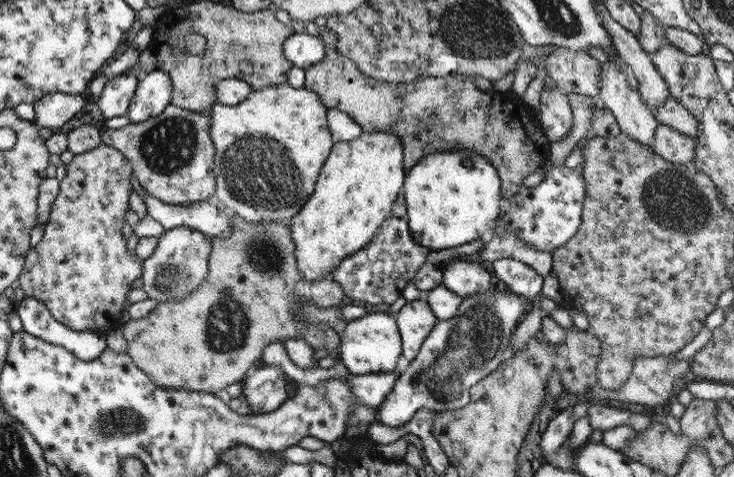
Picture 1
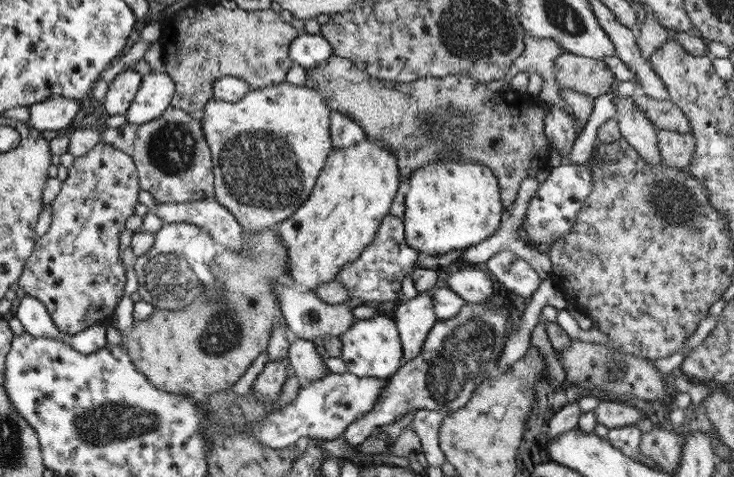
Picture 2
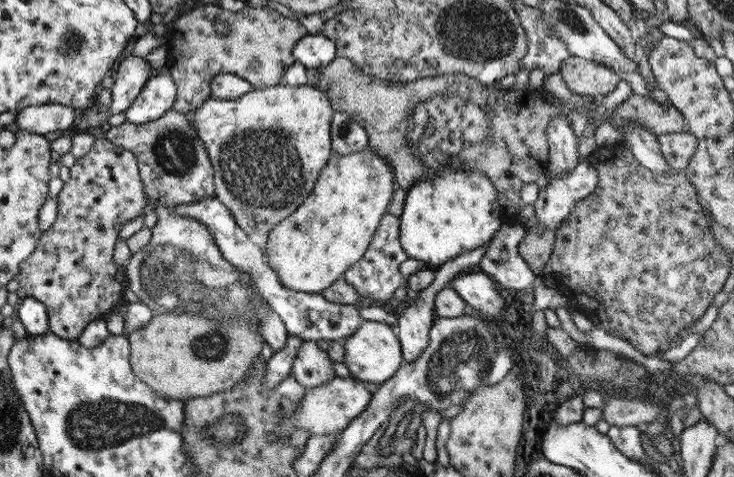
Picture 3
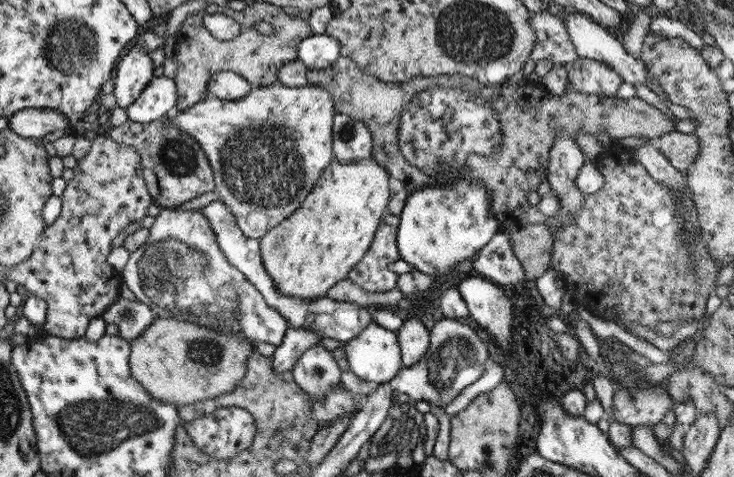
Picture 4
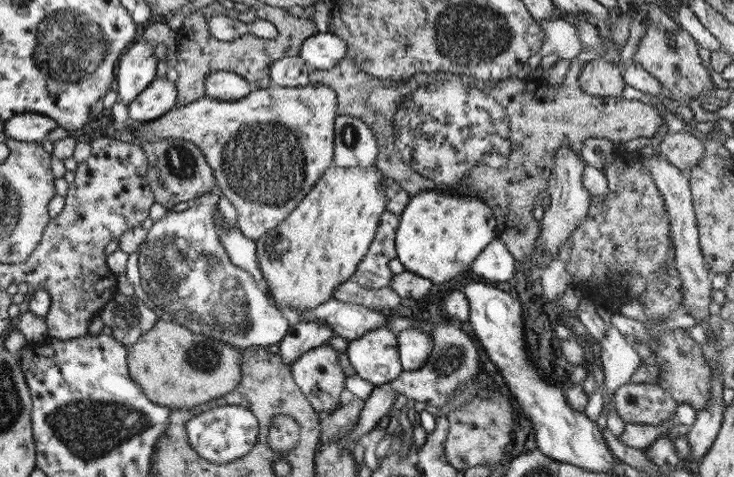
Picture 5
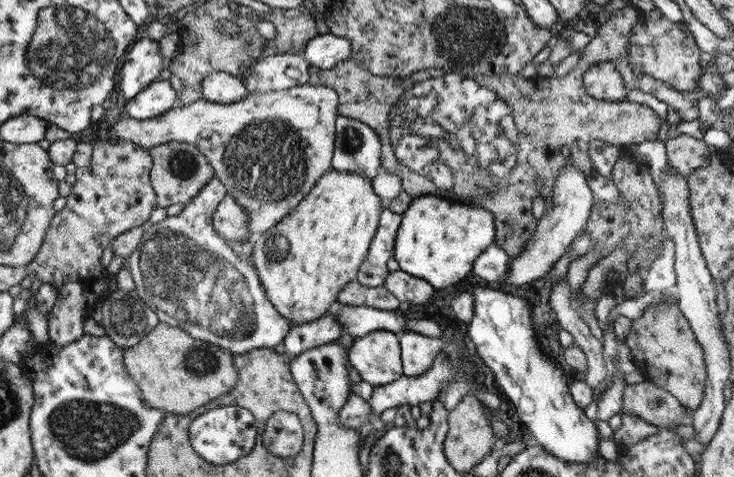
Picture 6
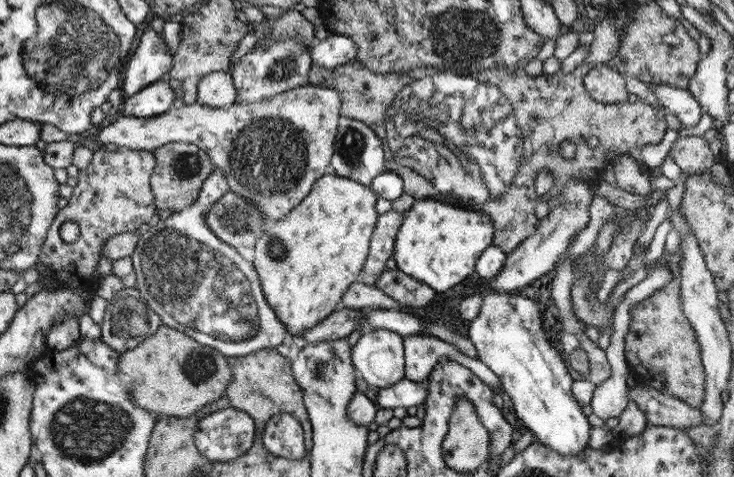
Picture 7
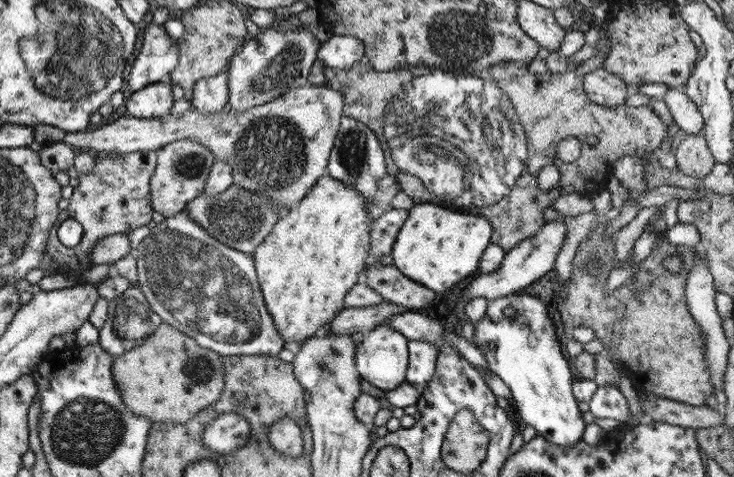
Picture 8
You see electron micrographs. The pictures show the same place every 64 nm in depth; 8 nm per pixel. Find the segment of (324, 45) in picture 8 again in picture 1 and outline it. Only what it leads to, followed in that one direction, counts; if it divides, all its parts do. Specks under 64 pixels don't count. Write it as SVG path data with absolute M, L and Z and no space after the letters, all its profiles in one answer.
M294 33L287 38L283 51L292 66L301 69L308 69L310 66L318 64L327 55L320 37L308 33Z

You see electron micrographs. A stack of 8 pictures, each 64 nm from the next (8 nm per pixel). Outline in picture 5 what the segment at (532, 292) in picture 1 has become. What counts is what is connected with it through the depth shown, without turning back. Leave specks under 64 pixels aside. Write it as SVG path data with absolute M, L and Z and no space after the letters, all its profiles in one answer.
M495 238L482 250L470 269L482 280L492 282L514 282L518 276L517 259L508 252L500 238Z

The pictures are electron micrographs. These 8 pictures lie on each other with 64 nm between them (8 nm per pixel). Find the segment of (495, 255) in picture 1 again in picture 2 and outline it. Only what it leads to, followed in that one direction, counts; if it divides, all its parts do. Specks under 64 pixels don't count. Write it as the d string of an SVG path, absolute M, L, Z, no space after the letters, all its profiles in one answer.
M536 177L524 178L522 182L520 182L520 188L518 190L517 199L510 205L508 208L504 208L502 214L502 223L500 229L494 232L494 235L486 238L486 240L482 241L480 244L477 244L473 247L468 247L465 252L461 255L460 258L456 259L452 263L452 268L448 267L446 270L441 269L438 270L438 280L437 283L433 286L432 289L426 290L423 292L419 292L416 297L408 300L404 300L402 304L398 307L395 313L395 323L398 327L399 337L402 345L402 356L403 360L410 361L416 358L420 351L423 349L424 343L426 342L426 337L430 332L430 329L438 324L438 318L433 308L433 293L439 287L444 286L447 281L447 275L449 272L452 272L455 268L462 264L472 264L476 265L478 262L486 262L491 256L494 256L496 252L500 252L502 249L508 249L512 252L515 252L517 256L524 255L525 259L528 261L528 264L531 264L534 270L539 274L541 279L548 279L553 277L552 272L552 263L548 253L538 252L537 250L533 250L528 244L528 247L525 249L525 241L518 237L519 226L522 225L522 219L524 219L524 214L527 211L528 203L534 195L536 195L536 191L539 190L539 183L541 179Z

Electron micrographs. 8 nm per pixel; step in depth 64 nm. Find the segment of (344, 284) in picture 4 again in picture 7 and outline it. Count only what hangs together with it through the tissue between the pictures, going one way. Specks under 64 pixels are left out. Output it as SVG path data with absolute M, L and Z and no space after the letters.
M355 282L341 298L341 307L349 309L364 310L366 307L372 309L398 309L399 304L391 296L385 294L374 285Z

